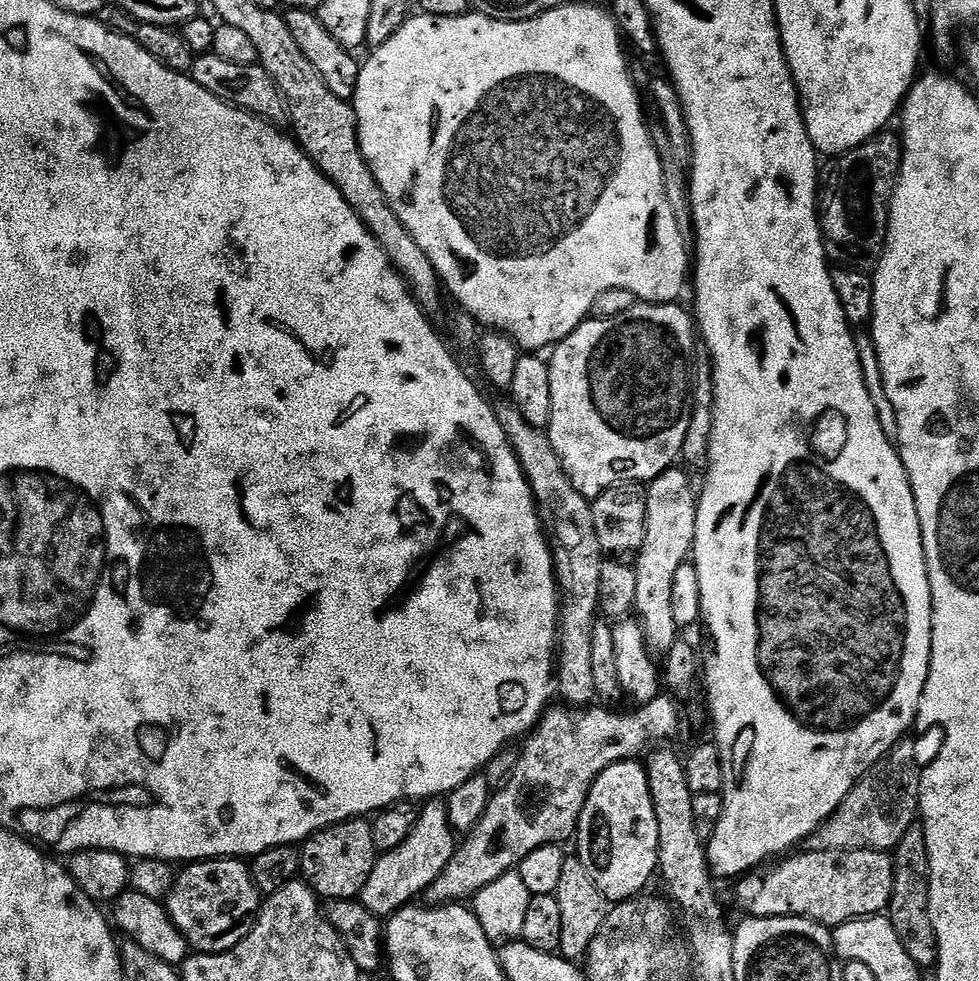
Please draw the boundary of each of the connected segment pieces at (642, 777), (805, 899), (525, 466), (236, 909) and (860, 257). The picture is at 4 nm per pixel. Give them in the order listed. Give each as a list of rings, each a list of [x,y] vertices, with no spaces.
[[[639,759],[620,760],[598,774],[584,803],[580,824],[576,827],[575,844],[575,855],[582,866],[586,866],[590,878],[594,878],[594,886],[598,886],[610,902],[627,902],[639,897],[647,889],[644,887],[651,882],[652,876],[654,880],[658,872],[658,818],[650,798],[648,775]]]
[[[869,848],[801,852],[801,856],[789,855],[781,859],[777,863],[781,864],[770,869],[764,877],[748,874],[737,883],[741,884],[736,888],[736,900],[748,916],[804,916],[833,930],[854,919],[879,916],[887,909],[894,884],[892,856],[888,852]]]
[[[500,398],[500,401],[495,401],[494,407],[496,409],[496,417],[502,426],[502,430],[506,434],[506,438],[510,442],[510,446],[514,450],[514,454],[518,458],[518,462],[522,466],[522,474],[526,474],[526,478],[530,482],[530,490],[536,499],[536,506],[540,510],[540,522],[544,525],[544,530],[548,538],[548,543],[552,549],[552,566],[556,569],[556,582],[560,598],[560,630],[558,633],[558,663],[554,669],[554,684],[558,689],[558,696],[561,696],[565,705],[571,706],[576,710],[583,710],[597,699],[596,687],[594,686],[594,670],[592,668],[592,646],[590,638],[594,638],[594,626],[598,619],[600,610],[600,603],[598,602],[598,577],[602,575],[602,566],[604,565],[605,557],[600,551],[600,543],[598,542],[598,534],[594,534],[594,514],[592,513],[592,506],[589,497],[578,494],[578,490],[574,490],[574,486],[570,482],[570,478],[566,474],[566,470],[560,461],[560,455],[554,450],[554,446],[550,442],[547,431],[543,428],[535,428],[526,422],[526,418],[522,418],[522,412],[518,410],[518,406],[513,404],[511,399]]]
[[[221,858],[192,862],[185,868],[168,895],[168,917],[197,953],[229,952],[250,934],[260,913],[262,894],[254,886],[251,867],[240,858]]]
[[[885,130],[879,136],[871,136],[865,144],[859,144],[857,148],[851,148],[845,152],[828,168],[828,173],[823,173],[822,187],[818,192],[818,215],[820,218],[820,233],[824,235],[824,252],[833,265],[843,266],[845,268],[858,268],[861,270],[875,269],[876,263],[880,260],[880,253],[884,251],[884,243],[888,237],[888,211],[892,209],[892,191],[896,188],[896,180],[900,177],[900,157],[902,155],[902,140],[899,135],[896,136],[892,130]]]

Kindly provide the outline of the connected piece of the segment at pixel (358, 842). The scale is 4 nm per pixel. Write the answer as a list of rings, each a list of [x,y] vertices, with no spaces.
[[[364,818],[344,820],[323,828],[303,841],[299,853],[300,876],[304,883],[328,902],[357,899],[362,886],[366,886],[366,878],[370,878],[370,870],[374,870],[378,855],[371,823]]]

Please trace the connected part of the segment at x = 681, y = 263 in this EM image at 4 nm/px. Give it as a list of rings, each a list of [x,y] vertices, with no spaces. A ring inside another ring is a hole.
[[[577,2],[574,6],[562,6],[549,12],[543,12],[541,16],[535,16],[532,20],[492,20],[489,16],[479,14],[465,14],[463,16],[425,16],[413,15],[390,42],[386,42],[380,48],[371,53],[372,57],[362,64],[362,75],[358,82],[356,95],[350,103],[356,109],[356,129],[360,139],[360,149],[378,182],[382,186],[382,194],[386,194],[386,202],[398,214],[398,222],[410,230],[414,242],[422,246],[426,258],[434,266],[434,270],[440,276],[440,283],[457,300],[463,311],[471,314],[476,319],[477,325],[487,326],[493,332],[504,332],[517,346],[524,350],[545,350],[561,344],[573,332],[573,330],[592,314],[594,302],[598,294],[606,294],[606,290],[630,290],[630,294],[636,296],[637,301],[645,304],[670,304],[679,301],[684,292],[684,283],[690,280],[690,248],[684,244],[682,236],[678,232],[678,223],[674,213],[667,202],[666,186],[663,185],[662,162],[659,161],[658,150],[655,149],[649,132],[649,121],[646,119],[646,108],[642,103],[641,93],[632,81],[630,61],[624,57],[625,41],[622,39],[620,27],[616,25],[616,19],[612,17],[607,7],[595,8],[592,4]]]

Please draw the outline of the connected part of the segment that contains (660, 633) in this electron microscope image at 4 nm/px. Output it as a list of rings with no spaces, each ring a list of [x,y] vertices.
[[[673,466],[647,485],[646,538],[634,556],[638,578],[634,612],[642,626],[648,647],[656,654],[669,652],[678,639],[678,629],[670,607],[674,574],[678,566],[682,566],[691,557],[692,543],[696,537],[698,496],[694,488],[692,492],[692,480],[687,474],[689,475],[683,467]]]

